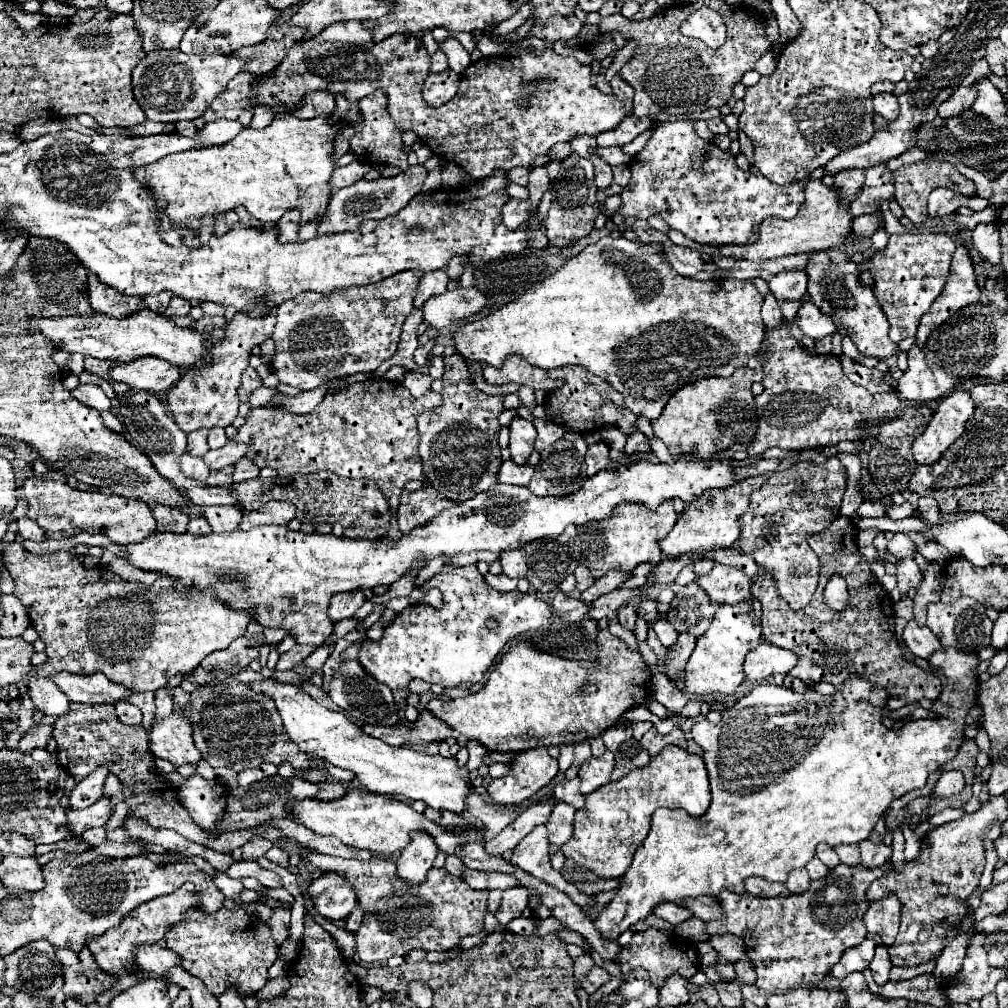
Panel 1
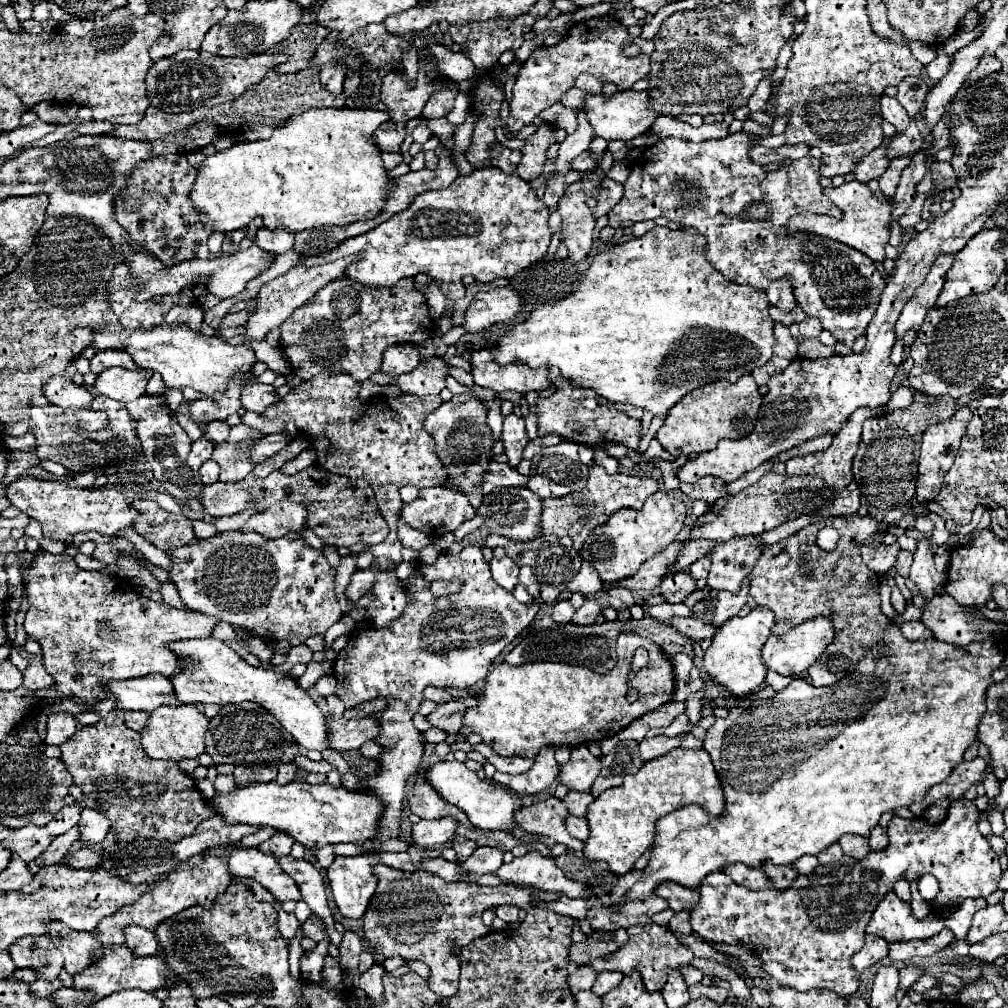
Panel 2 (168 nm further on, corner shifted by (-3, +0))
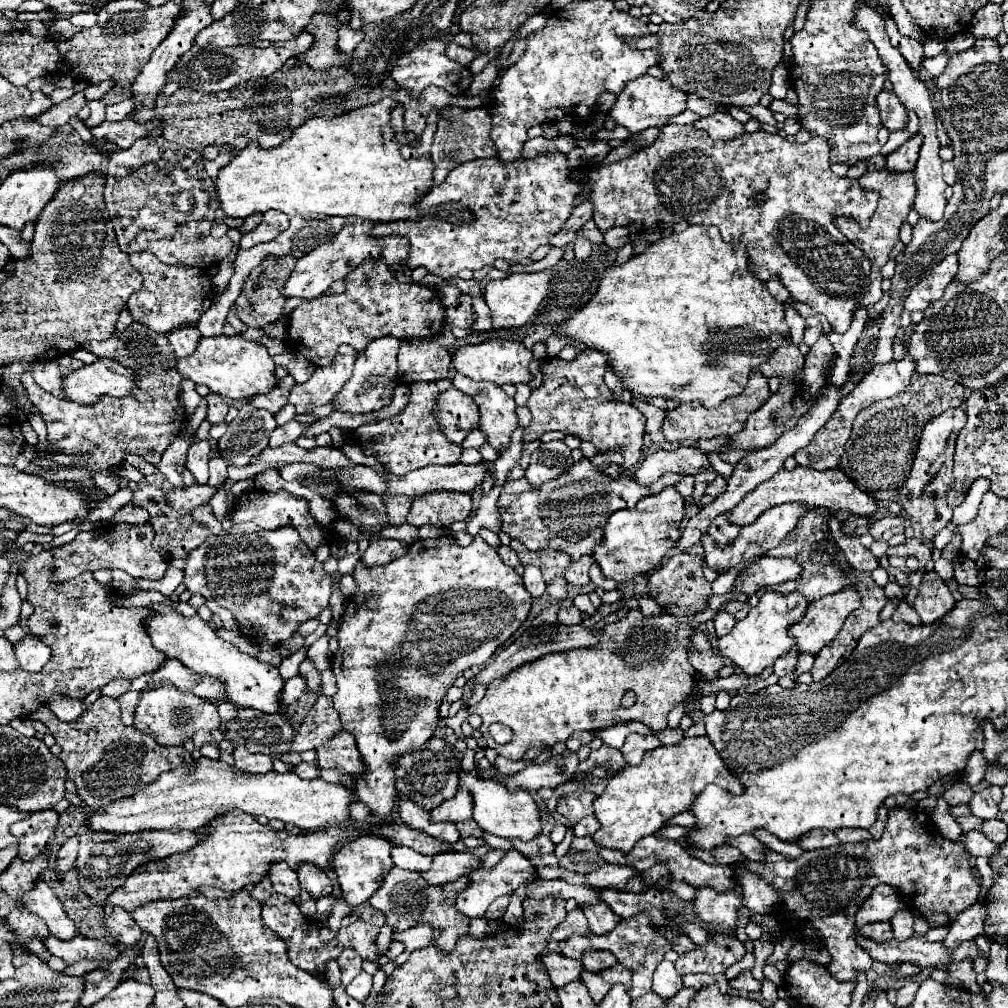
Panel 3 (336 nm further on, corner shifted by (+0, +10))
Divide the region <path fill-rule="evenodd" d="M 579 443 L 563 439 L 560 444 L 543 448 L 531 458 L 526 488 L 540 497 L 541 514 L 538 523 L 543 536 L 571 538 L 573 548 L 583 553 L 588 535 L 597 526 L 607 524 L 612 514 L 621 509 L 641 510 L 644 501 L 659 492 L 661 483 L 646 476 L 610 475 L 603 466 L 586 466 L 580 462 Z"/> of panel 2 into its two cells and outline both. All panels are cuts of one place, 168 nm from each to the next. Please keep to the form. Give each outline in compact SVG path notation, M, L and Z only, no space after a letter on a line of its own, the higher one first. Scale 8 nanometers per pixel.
M563 439L560 444L543 448L531 458L531 469L529 472L526 488L537 494L541 500L545 498L561 498L577 490L582 490L589 477L589 466L580 462L579 443Z
M603 466L589 467L589 477L582 490L572 492L561 498L545 498L541 502L540 523L538 523L543 536L557 536L558 538L571 538L573 548L583 553L588 535L597 526L607 524L612 514L621 509L641 510L644 501L659 492L661 483L646 476L627 476L626 474L610 475Z

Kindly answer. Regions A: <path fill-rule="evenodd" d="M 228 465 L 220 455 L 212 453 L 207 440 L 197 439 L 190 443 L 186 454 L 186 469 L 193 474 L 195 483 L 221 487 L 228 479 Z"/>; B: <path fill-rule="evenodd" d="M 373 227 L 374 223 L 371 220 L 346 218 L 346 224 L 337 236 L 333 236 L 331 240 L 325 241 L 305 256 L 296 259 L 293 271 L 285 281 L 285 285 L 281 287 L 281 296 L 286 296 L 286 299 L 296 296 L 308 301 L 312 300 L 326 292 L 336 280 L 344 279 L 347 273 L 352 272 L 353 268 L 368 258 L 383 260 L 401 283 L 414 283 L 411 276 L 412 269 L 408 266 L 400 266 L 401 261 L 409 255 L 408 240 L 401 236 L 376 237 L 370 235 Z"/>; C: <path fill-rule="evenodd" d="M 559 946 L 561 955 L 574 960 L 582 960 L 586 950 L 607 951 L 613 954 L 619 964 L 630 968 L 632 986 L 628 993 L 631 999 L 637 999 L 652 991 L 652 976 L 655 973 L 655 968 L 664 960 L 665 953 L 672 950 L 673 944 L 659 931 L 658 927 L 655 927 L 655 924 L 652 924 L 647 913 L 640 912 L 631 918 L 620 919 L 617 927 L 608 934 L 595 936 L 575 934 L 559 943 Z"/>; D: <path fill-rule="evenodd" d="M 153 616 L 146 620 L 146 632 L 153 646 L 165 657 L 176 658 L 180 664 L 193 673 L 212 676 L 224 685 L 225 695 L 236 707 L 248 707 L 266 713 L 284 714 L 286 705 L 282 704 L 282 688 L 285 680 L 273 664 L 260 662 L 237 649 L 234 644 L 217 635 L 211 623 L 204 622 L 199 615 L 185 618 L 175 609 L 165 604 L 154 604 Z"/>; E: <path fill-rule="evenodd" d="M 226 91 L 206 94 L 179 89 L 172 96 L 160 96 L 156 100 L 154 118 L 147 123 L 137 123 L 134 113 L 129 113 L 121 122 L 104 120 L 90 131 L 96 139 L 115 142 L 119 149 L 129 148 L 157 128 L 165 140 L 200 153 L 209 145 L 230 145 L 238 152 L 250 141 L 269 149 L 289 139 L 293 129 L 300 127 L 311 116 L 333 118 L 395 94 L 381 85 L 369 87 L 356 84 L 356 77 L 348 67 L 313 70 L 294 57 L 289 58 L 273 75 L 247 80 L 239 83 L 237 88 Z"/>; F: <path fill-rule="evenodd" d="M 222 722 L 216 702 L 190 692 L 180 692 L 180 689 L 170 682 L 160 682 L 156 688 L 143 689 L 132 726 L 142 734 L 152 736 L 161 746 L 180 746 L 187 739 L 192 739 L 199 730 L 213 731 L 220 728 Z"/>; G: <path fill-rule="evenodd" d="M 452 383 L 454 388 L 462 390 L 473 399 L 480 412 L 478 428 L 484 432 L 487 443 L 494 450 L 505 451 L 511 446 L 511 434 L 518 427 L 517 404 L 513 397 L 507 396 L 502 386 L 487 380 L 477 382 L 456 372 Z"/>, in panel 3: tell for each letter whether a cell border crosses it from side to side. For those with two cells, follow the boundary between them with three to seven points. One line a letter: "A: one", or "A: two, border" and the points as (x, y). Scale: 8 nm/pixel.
A: two, border (213, 453), (207, 463), (208, 482)
B: one
C: one
D: one
E: one
F: one
G: one

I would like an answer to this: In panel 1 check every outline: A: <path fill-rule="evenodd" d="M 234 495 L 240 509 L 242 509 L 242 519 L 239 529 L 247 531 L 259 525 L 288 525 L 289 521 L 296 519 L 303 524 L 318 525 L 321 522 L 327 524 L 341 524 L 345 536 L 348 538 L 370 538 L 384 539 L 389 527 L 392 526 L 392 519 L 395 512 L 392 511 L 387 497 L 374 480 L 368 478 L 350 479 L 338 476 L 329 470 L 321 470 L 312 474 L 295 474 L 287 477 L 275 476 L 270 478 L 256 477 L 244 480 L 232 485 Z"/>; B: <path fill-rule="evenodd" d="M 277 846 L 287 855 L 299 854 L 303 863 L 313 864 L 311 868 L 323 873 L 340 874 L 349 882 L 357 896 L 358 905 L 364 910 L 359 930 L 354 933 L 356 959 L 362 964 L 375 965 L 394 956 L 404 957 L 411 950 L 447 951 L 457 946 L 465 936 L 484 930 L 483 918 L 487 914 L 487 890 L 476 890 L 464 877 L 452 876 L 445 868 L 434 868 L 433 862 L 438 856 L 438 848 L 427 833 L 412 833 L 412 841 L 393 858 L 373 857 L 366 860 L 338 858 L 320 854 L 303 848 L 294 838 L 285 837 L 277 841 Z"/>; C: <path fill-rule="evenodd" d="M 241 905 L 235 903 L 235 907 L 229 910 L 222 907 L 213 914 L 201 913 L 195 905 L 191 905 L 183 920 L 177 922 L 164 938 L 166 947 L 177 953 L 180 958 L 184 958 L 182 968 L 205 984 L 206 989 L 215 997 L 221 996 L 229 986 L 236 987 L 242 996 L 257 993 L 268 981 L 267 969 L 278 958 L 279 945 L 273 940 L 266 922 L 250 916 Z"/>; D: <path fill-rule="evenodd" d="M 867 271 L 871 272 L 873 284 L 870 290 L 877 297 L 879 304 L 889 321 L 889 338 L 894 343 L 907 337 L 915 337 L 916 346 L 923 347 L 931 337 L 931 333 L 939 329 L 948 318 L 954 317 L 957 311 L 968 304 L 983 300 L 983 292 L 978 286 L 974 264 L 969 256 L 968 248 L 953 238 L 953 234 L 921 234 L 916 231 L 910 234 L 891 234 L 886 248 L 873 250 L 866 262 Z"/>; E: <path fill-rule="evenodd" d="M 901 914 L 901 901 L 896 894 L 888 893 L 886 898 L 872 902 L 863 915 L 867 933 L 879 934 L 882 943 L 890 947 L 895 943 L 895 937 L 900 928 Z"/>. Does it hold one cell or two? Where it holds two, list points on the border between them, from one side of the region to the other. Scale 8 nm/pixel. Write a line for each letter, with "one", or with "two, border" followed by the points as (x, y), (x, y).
A: two, border (242, 511), (258, 509), (267, 501), (276, 499), (291, 502), (295, 507), (295, 518)
B: two, border (394, 860), (396, 877), (408, 884), (419, 884), (422, 882), (432, 866)
C: one
D: two, border (959, 242), (953, 250), (947, 281), (939, 295), (920, 317), (915, 336)
E: one

